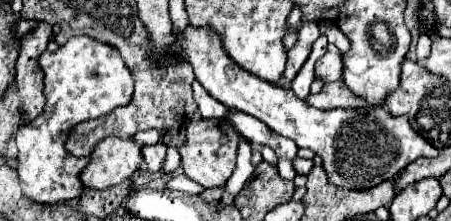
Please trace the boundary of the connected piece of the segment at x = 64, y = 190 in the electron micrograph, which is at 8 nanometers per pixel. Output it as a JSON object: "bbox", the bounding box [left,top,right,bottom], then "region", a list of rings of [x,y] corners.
{"bbox":[16,36,134,204],"region":[[[74,36],[66,44],[62,44],[56,52],[44,52],[40,58],[40,66],[44,70],[44,94],[46,94],[46,106],[44,112],[30,124],[18,130],[16,142],[18,142],[18,174],[22,182],[22,194],[26,194],[34,202],[42,204],[58,204],[72,200],[82,194],[84,184],[80,182],[80,172],[88,166],[91,157],[76,157],[68,154],[64,148],[64,142],[78,122],[90,120],[90,118],[100,118],[110,114],[118,106],[126,106],[132,100],[134,94],[134,78],[130,74],[130,68],[124,64],[120,58],[118,50],[112,46],[106,46],[102,42],[94,42],[92,38],[86,36]]]}

